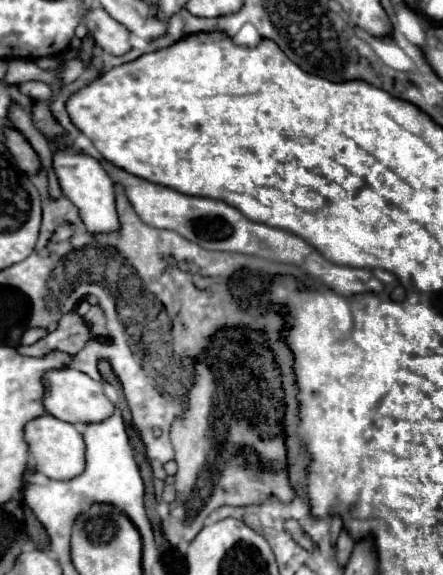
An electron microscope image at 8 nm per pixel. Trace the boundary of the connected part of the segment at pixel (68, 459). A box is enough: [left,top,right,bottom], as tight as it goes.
[26,415,86,481]

